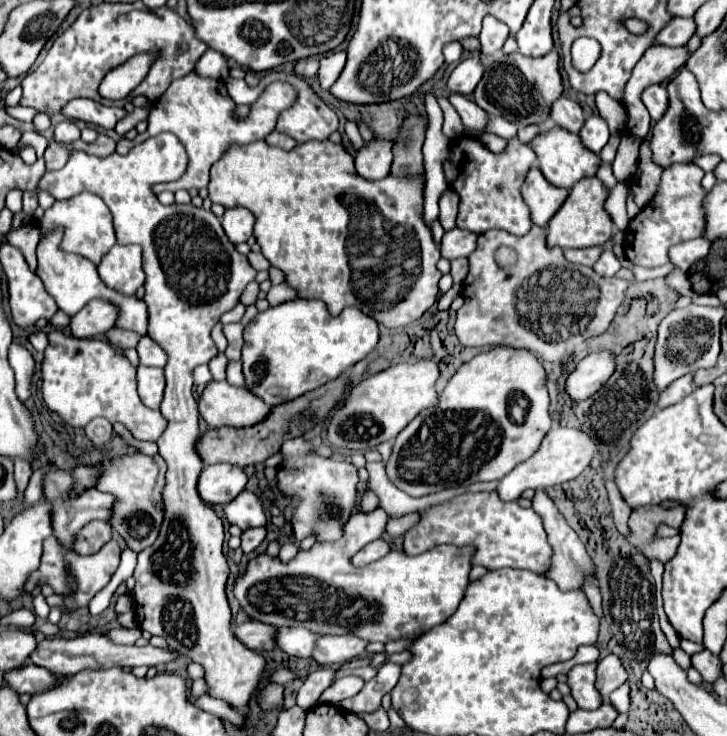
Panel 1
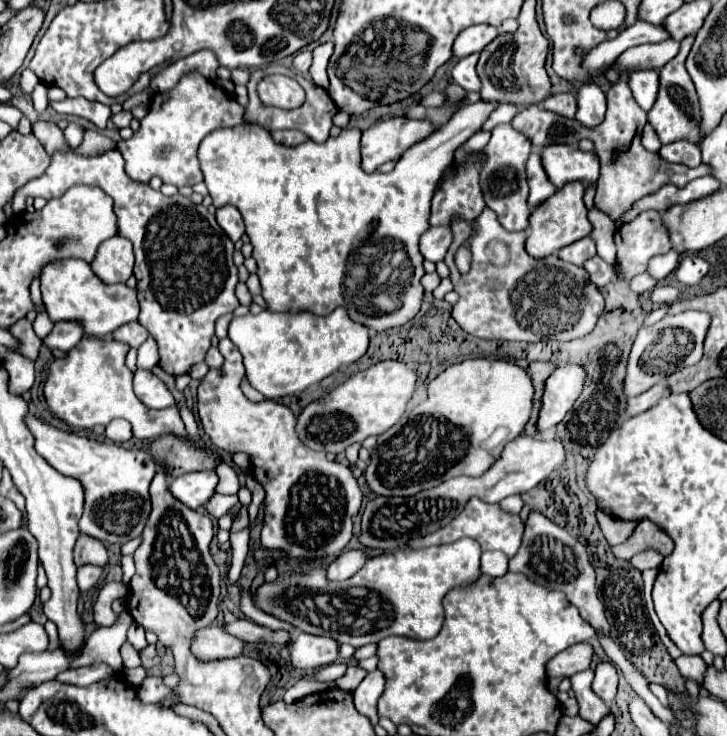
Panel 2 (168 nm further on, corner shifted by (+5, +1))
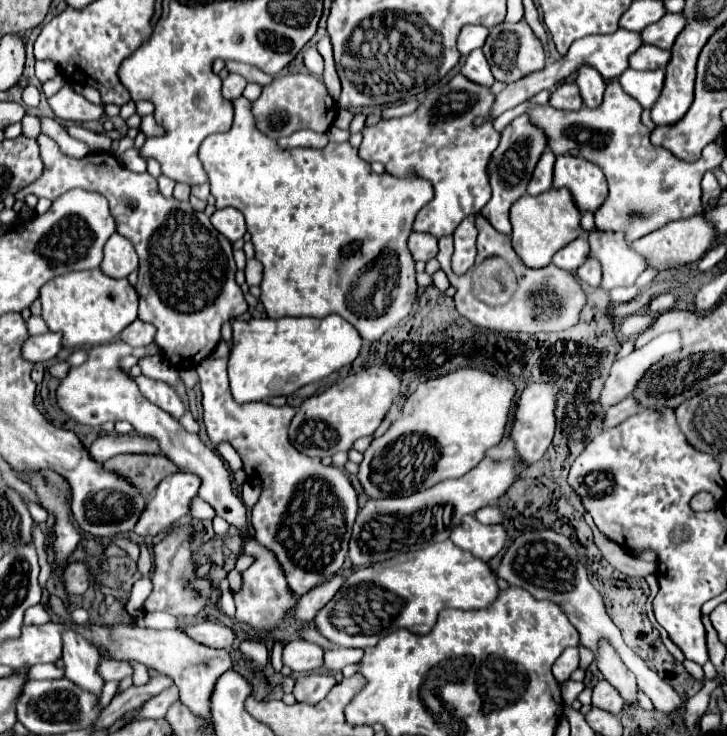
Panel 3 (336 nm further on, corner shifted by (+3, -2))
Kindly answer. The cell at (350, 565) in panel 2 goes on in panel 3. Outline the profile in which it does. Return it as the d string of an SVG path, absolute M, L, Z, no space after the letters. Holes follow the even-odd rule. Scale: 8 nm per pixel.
M334 575L334 579L328 579L324 583L320 583L320 587L314 587L306 595L302 595L298 601L298 607L296 607L296 617L304 623L312 621L314 615L336 595L336 591L342 587L344 581L346 579L342 575Z

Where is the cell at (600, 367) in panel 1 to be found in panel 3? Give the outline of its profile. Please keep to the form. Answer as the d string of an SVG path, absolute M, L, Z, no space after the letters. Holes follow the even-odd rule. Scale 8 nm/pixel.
M530 383L518 401L512 441L516 443L516 451L524 459L526 465L542 459L546 449L552 443L552 437L556 431L556 399L558 399L558 393L560 393L560 389L556 387L556 383Z

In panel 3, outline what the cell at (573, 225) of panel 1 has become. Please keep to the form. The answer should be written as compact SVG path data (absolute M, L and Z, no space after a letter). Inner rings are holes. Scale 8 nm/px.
M550 189L542 195L524 195L512 205L512 247L528 267L546 267L552 255L580 237L580 209L568 189Z

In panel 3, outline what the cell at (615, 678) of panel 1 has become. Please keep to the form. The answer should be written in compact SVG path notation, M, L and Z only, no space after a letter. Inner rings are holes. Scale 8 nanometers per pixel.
M602 679L602 681L598 681L596 687L594 687L592 705L600 707L600 709L606 709L606 711L610 711L610 713L614 713L614 715L618 715L618 713L622 711L622 707L624 707L624 701L620 699L618 691L616 691L606 679Z

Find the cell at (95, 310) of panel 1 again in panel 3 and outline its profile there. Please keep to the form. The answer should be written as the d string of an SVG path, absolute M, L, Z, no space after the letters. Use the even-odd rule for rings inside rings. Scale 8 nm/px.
M44 333L38 337L30 337L24 347L22 347L22 357L32 361L32 363L42 363L50 361L58 355L60 351L60 335L56 333Z

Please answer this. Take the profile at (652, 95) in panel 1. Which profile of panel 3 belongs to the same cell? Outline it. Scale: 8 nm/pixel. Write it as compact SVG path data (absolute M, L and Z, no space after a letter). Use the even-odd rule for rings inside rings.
M626 69L618 81L628 95L632 95L644 109L650 109L662 91L664 71L662 69L656 69L656 71Z

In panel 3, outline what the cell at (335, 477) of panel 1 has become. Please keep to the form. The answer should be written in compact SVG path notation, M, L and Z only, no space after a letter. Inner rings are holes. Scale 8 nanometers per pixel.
M208 357L196 367L198 371L201 393L203 395L203 422L206 433L214 447L220 443L230 443L238 455L244 461L244 471L248 477L260 479L260 499L252 509L252 527L256 529L256 541L264 547L268 547L276 559L280 561L290 589L294 589L298 595L308 593L316 585L320 585L324 579L330 579L336 575L348 555L348 541L352 535L352 525L358 513L358 499L356 491L350 483L350 479L344 475L342 469L326 467L316 457L306 457L304 453L296 451L288 441L288 427L292 417L296 415L296 409L290 405L272 407L262 401L256 403L236 403L232 399L230 387L228 387L228 373L226 373L226 361L228 357Z

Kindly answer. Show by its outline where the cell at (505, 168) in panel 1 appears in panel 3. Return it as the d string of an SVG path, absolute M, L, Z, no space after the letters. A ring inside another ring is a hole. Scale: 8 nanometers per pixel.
M526 113L516 117L502 131L500 145L492 153L492 159L490 159L490 165L488 165L488 179L490 179L490 187L492 187L492 199L488 201L488 205L482 211L482 215L492 223L492 227L496 231L506 233L506 235L512 233L512 223L508 219L510 207L512 207L512 203L516 203L516 199L526 195L528 181L530 181L532 171L534 171L534 167L536 167L536 163L538 163L538 159L540 159L544 149L546 149L546 137L542 135L540 129L536 129L528 121Z

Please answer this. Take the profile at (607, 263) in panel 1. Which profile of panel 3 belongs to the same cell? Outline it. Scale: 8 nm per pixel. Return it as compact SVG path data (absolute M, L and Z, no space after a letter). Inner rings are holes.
M586 259L586 263L576 271L576 275L580 277L580 281L592 285L592 287L600 287L602 283L602 267L600 267L600 261L596 259Z

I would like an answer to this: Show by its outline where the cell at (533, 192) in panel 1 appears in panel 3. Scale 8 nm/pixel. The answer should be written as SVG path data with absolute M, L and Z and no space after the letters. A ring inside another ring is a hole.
M544 151L544 155L540 157L534 175L528 183L528 195L540 195L548 189L552 189L552 167L554 167L554 153L552 151Z

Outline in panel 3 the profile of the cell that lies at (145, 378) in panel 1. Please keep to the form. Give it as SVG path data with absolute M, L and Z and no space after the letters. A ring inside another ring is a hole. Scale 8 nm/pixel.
M134 377L140 393L154 405L158 405L160 409L164 409L166 413L174 415L176 419L180 419L180 415L184 413L184 405L180 401L180 397L176 395L176 391L166 385L164 381L156 381L156 379L150 379L150 377Z

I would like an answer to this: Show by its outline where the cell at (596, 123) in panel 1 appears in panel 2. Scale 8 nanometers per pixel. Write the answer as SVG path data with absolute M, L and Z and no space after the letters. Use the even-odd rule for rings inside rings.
M584 82L578 88L576 120L586 124L588 128L594 128L594 124L602 122L604 112L606 112L606 96L604 96L602 88L594 82Z

